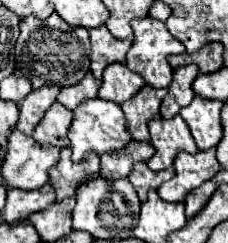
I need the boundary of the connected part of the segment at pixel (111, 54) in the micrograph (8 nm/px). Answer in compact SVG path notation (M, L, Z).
M99 26L95 30L89 30L91 36L91 72L95 78L103 76L103 70L113 62L125 62L127 50L131 48L133 38L119 40L111 36L107 26Z

